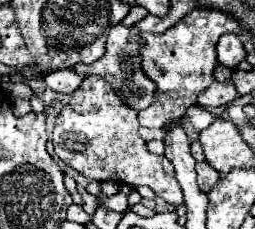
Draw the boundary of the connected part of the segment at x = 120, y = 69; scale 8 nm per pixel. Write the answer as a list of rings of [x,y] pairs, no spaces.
[[[114,25],[108,33],[108,41],[106,41],[106,53],[104,57],[100,57],[98,61],[90,63],[90,65],[74,65],[74,71],[78,75],[98,75],[102,79],[106,79],[114,91],[120,95],[122,103],[128,107],[148,107],[152,103],[152,91],[154,91],[154,83],[150,83],[150,79],[146,79],[146,75],[142,75],[140,71],[140,59],[138,59],[138,47],[140,47],[140,31],[134,31],[134,27],[124,27],[124,25]]]

